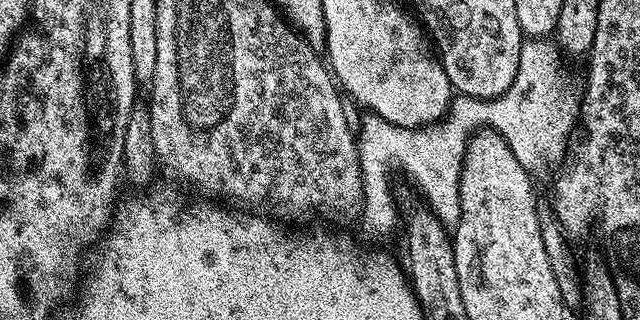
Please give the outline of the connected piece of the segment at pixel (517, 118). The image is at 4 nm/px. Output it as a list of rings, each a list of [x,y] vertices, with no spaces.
[[[527,38],[521,44],[521,56],[517,60],[517,76],[513,84],[499,98],[480,100],[473,96],[456,93],[452,97],[447,113],[438,122],[430,126],[416,128],[398,126],[381,116],[367,112],[362,116],[363,123],[357,126],[357,145],[359,147],[359,163],[363,180],[363,213],[361,223],[367,230],[380,230],[383,234],[391,234],[395,230],[395,221],[399,214],[395,211],[395,198],[391,195],[391,166],[404,170],[411,177],[411,182],[423,193],[426,205],[447,228],[454,227],[459,221],[459,169],[463,167],[463,153],[467,141],[480,128],[496,130],[509,144],[509,148],[517,156],[517,160],[529,172],[534,166],[543,166],[546,162],[555,162],[566,152],[566,142],[571,133],[576,133],[580,121],[581,86],[569,75],[563,74],[563,66],[559,63],[561,50],[554,41],[547,38]]]

